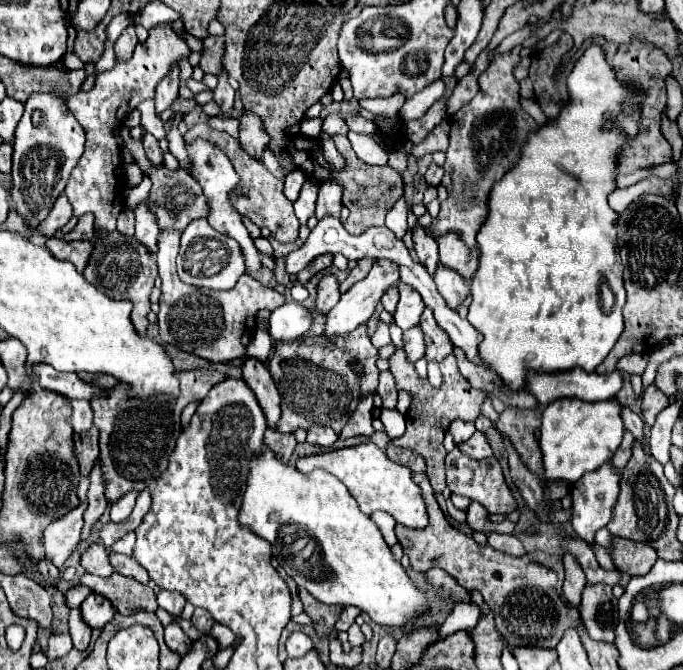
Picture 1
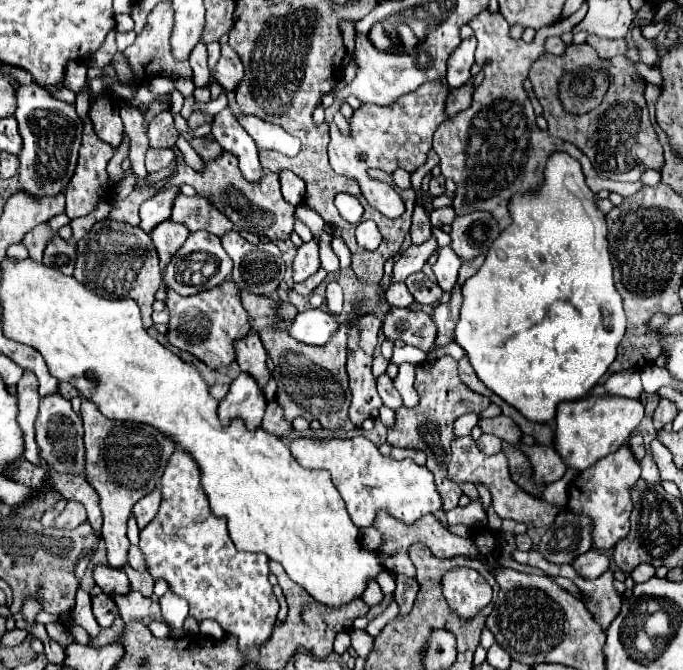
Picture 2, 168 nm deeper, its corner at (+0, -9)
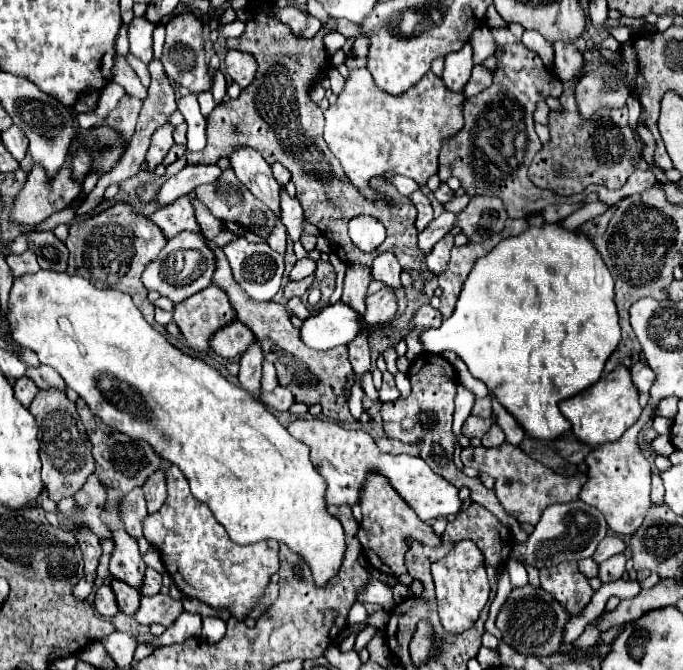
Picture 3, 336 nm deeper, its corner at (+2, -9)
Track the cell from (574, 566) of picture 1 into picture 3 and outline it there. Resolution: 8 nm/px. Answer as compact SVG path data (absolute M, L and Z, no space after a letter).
M607 535L607 537L599 543L593 559L595 559L597 563L603 563L605 559L609 559L609 557L613 557L613 555L617 555L617 553L623 553L625 549L627 549L627 543L625 543L619 535Z

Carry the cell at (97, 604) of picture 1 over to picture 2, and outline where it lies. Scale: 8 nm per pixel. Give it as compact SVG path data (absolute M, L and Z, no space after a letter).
M99 593L91 597L93 601L93 615L101 627L111 627L113 619L117 617L117 605L107 593Z

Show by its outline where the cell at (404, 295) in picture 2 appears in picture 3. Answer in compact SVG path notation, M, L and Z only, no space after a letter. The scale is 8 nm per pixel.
M385 251L385 253L377 255L377 259L371 265L371 277L375 281L385 283L391 289L401 289L401 281L399 281L401 271L403 269L401 269L397 257L391 251Z

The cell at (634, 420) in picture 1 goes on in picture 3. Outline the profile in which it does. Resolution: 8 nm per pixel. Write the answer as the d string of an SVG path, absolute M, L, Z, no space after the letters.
M653 475L653 489L651 489L651 501L655 505L663 505L663 495L665 495L665 489L663 489L663 483L661 483L661 477L659 475Z

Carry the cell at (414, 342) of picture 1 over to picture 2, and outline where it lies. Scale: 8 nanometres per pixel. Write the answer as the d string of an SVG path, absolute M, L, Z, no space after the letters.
M389 307L387 317L383 319L382 331L390 340L401 339L407 345L429 353L437 335L437 327L431 321L431 315L411 309Z

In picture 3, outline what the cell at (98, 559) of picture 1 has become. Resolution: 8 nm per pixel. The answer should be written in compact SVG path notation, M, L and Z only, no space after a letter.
M113 579L111 581L111 587L115 591L115 597L117 597L117 605L119 609L125 613L125 615L135 615L135 611L139 609L139 591L129 587L127 583L121 583L119 579Z

